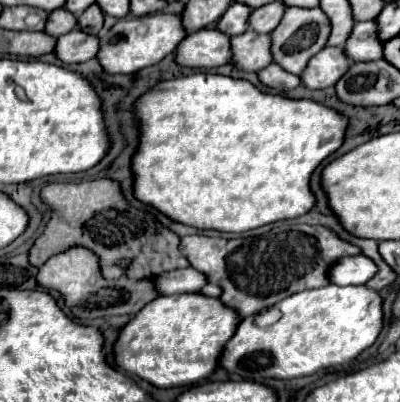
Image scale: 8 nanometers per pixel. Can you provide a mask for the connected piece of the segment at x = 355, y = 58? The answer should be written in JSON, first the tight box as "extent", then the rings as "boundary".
{"extent":[343,21,383,63],"boundary":[[[375,21],[355,23],[355,29],[351,29],[351,37],[347,37],[347,41],[343,45],[343,53],[347,53],[347,57],[353,63],[381,59],[383,43],[377,39]]]}

